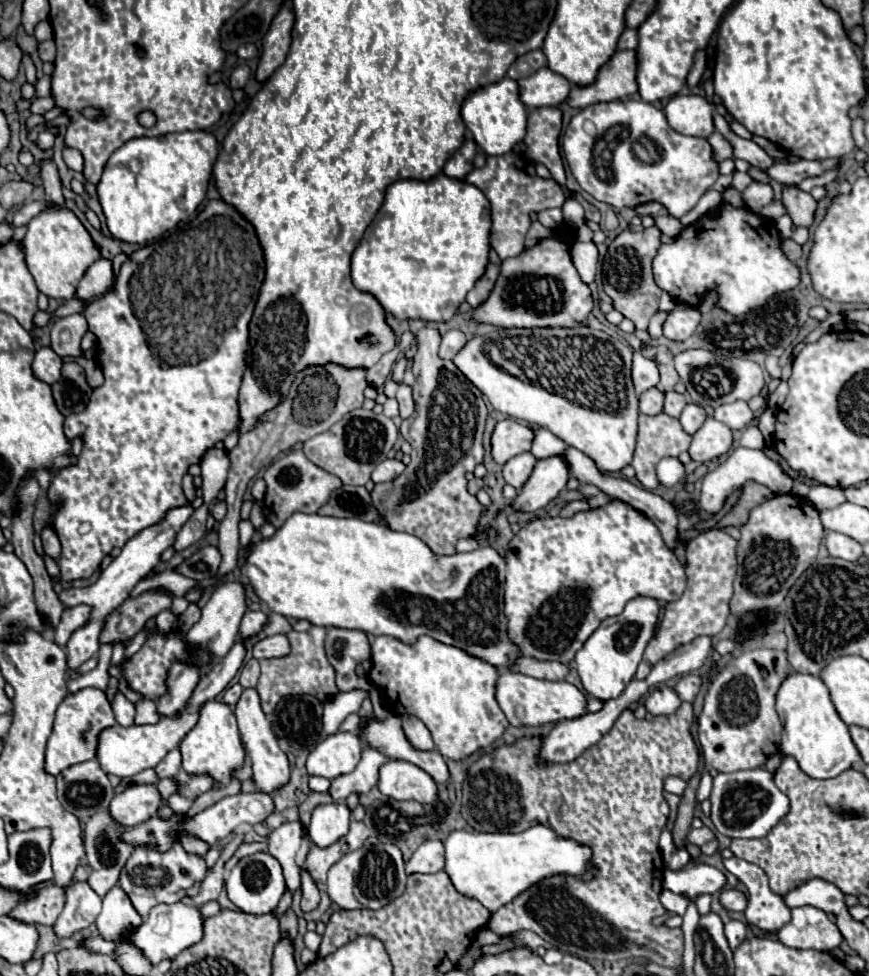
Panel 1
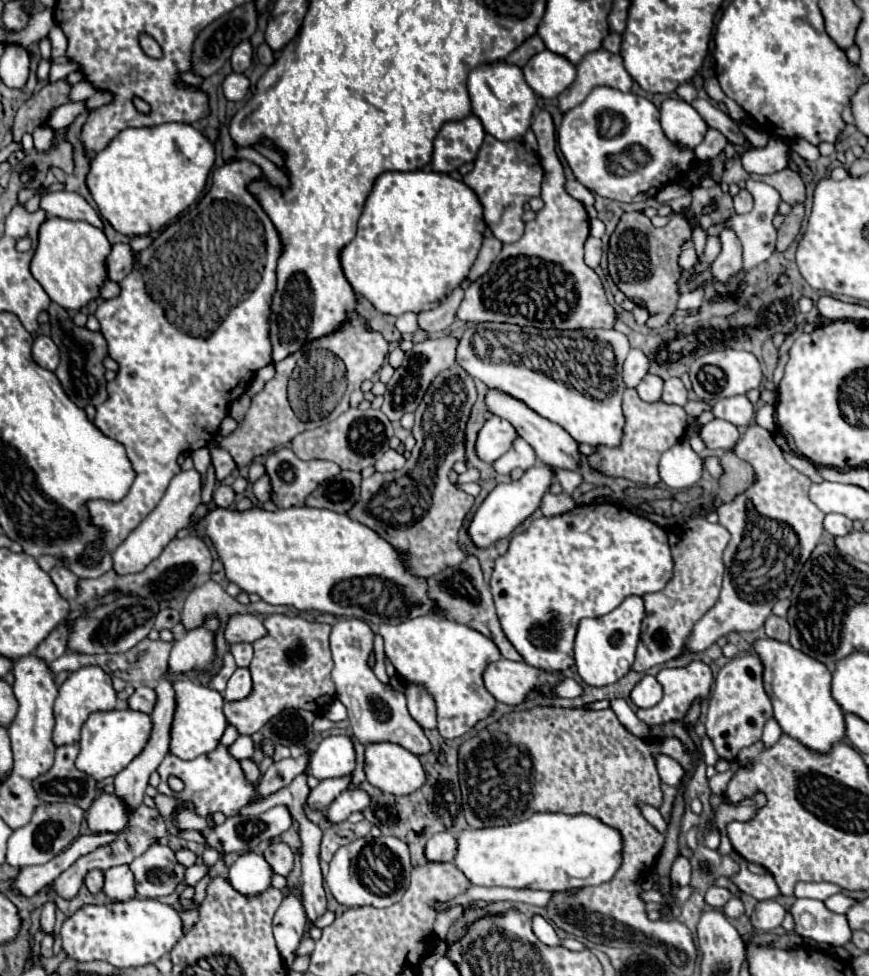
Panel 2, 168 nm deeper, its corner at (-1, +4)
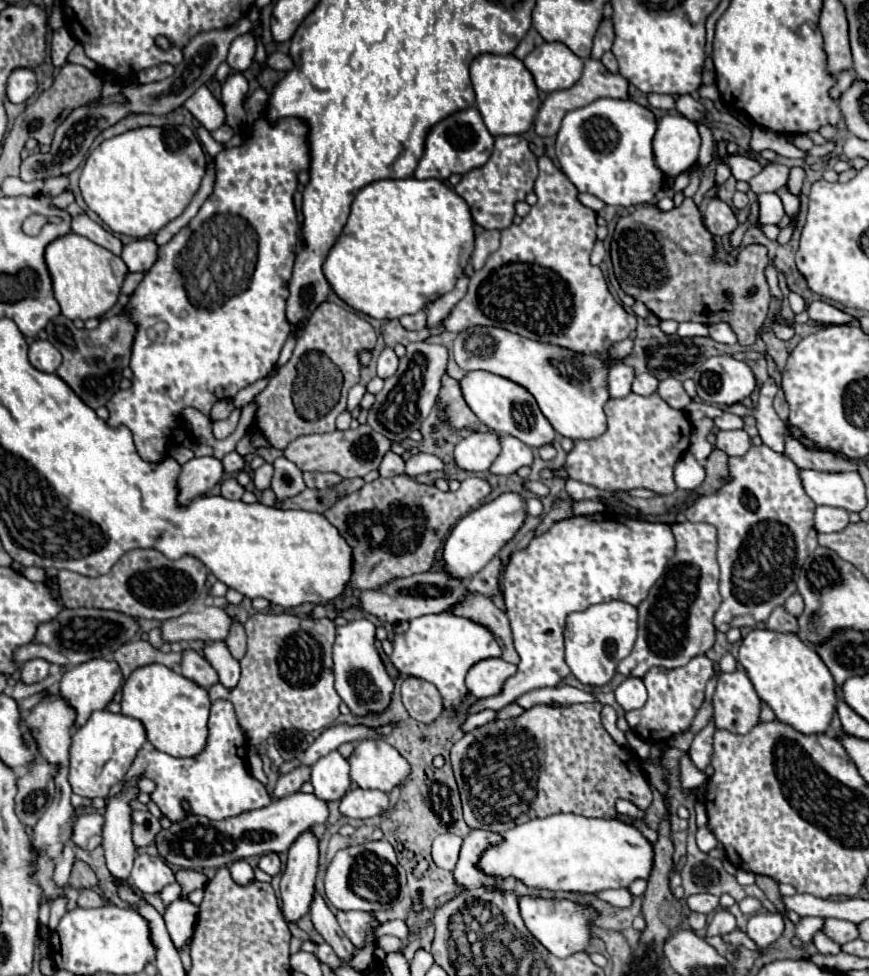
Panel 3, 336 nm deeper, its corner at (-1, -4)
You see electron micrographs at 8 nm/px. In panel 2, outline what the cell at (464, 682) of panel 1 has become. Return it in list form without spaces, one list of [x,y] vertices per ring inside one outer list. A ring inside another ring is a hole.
[[[418,616],[402,624],[380,626],[386,656],[396,672],[414,684],[426,686],[438,706],[438,730],[444,738],[464,736],[478,720],[486,718],[496,700],[484,688],[482,672],[490,662],[500,660],[498,646],[478,630],[438,616]]]

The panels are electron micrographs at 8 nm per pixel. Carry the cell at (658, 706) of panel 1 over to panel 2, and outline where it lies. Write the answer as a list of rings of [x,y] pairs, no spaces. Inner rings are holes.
[[[646,674],[630,692],[630,700],[638,706],[638,708],[650,708],[656,706],[662,698],[662,686],[658,684],[658,680],[650,674]]]

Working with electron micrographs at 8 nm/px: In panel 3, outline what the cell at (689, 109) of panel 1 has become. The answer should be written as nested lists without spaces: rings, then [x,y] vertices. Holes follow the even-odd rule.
[[[666,114],[658,122],[654,136],[654,154],[656,164],[664,170],[666,176],[678,176],[698,158],[700,134],[692,120],[676,114]]]

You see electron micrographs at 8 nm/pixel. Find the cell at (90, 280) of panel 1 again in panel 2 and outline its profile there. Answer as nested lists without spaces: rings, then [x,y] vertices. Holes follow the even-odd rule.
[[[114,244],[112,252],[108,256],[108,278],[120,282],[120,278],[126,278],[134,266],[134,250],[130,244]]]

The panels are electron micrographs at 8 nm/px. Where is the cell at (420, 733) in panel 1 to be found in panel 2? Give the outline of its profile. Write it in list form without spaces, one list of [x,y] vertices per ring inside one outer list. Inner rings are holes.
[[[406,682],[404,694],[408,698],[408,710],[412,718],[422,728],[436,728],[436,704],[432,702],[432,696],[422,686]]]

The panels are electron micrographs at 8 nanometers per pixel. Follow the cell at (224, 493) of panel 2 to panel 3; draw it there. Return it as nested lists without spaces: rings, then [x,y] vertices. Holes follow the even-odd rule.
[[[228,478],[222,482],[222,490],[220,490],[220,496],[222,498],[228,498],[228,500],[240,500],[244,494],[244,488],[236,482],[236,478]]]

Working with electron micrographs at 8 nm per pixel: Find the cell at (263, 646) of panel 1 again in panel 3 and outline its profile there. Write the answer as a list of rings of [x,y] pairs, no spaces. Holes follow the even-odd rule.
[[[208,606],[200,612],[188,612],[180,618],[162,622],[162,636],[166,642],[224,642],[234,620],[216,606]]]

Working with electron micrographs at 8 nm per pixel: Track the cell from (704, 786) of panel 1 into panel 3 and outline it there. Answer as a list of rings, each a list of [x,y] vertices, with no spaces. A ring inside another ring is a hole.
[[[710,722],[700,734],[694,736],[692,740],[692,746],[690,746],[690,758],[694,762],[694,766],[704,772],[710,762],[712,762],[712,752],[714,752],[714,746],[712,746],[712,736],[714,736],[716,728],[714,728],[714,722]]]

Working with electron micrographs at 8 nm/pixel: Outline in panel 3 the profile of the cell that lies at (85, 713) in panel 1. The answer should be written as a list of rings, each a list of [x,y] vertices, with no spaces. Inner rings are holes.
[[[96,658],[96,660],[92,660],[92,662],[84,662],[84,664],[80,664],[80,666],[70,668],[70,670],[62,676],[58,692],[60,692],[60,696],[62,696],[62,698],[74,708],[74,712],[76,712],[74,728],[84,726],[84,722],[88,722],[88,718],[90,718],[90,714],[92,714],[94,710],[104,710],[104,708],[112,702],[116,690],[122,686],[122,680],[124,680],[124,678],[122,678],[122,674],[120,674],[120,668],[116,666],[116,662],[102,660],[102,658]]]

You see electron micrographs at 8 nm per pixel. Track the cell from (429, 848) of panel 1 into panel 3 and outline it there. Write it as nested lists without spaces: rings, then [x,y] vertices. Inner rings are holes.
[[[454,834],[438,836],[432,844],[432,858],[434,858],[436,866],[444,868],[444,870],[454,870],[454,866],[458,862],[460,846],[462,846],[462,838],[458,838]]]

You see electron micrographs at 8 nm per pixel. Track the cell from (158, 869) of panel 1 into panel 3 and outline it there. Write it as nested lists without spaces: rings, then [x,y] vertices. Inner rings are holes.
[[[138,854],[134,860],[134,868],[130,874],[130,882],[142,894],[158,894],[164,886],[176,882],[172,868],[166,864],[162,856]]]

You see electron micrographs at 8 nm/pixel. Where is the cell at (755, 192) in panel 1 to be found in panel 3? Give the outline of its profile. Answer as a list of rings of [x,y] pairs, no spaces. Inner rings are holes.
[[[758,194],[758,224],[768,226],[768,224],[778,224],[784,216],[784,206],[778,194]]]

